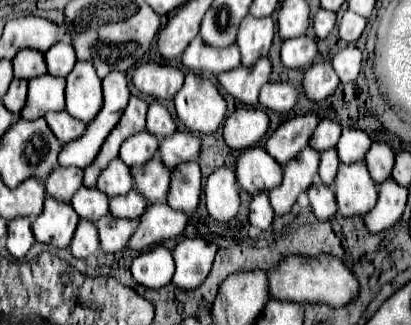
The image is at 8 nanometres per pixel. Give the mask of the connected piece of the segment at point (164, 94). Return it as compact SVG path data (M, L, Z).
M150 62L134 70L132 82L142 94L154 96L156 100L170 100L182 88L184 74L174 66L160 66Z

